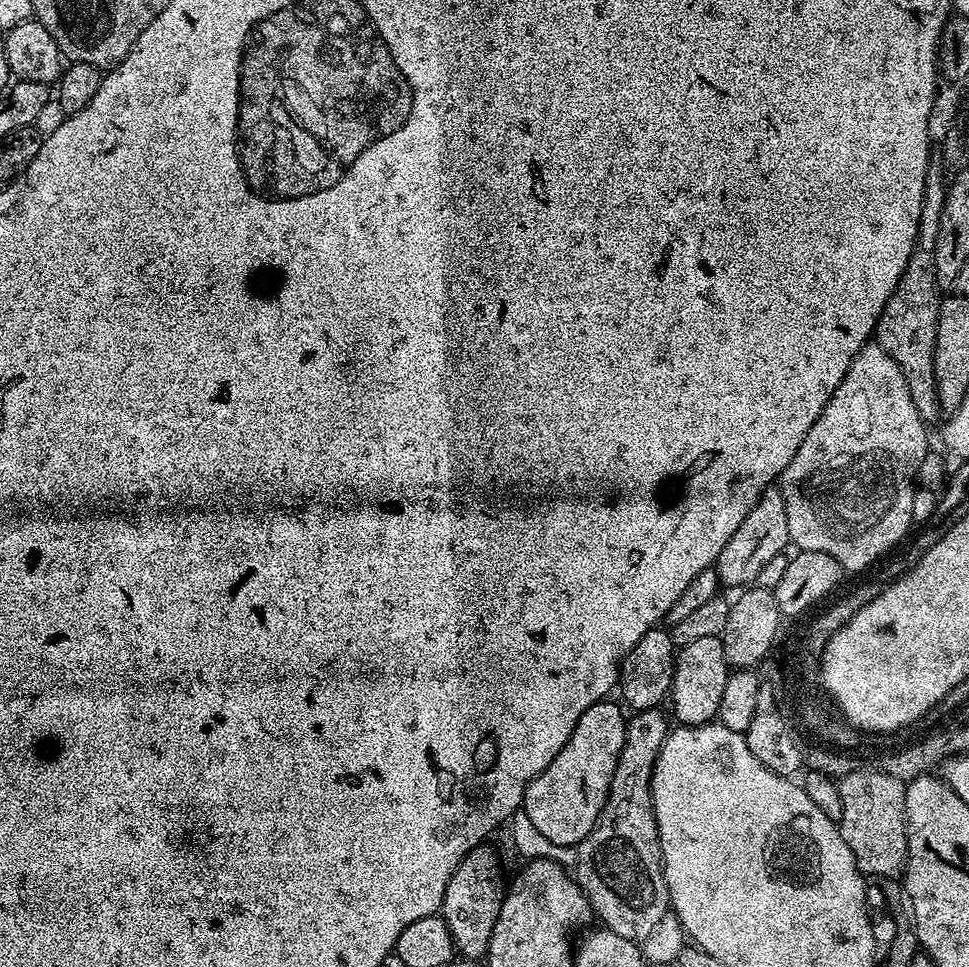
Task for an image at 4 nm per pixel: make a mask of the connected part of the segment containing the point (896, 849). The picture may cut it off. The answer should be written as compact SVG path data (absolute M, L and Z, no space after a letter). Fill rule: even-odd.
M863 766L854 773L846 774L838 780L840 793L842 794L842 818L838 822L838 827L846 846L850 846L850 854L854 854L856 864L864 873L865 877L872 878L896 878L903 873L904 863L908 861L908 819L906 818L906 784L905 781L884 774L875 766Z

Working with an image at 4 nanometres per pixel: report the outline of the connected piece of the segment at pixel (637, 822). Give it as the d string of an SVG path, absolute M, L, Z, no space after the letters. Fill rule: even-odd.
M647 708L645 712L636 712L631 719L628 720L628 730L626 732L626 738L624 739L624 746L622 748L622 754L618 760L618 766L614 774L612 775L612 782L610 784L610 790L608 791L608 797L604 803L604 809L600 812L598 822L594 826L594 830L590 830L590 834L586 834L586 838L580 844L575 845L574 852L576 852L576 872L574 868L574 876L578 881L579 886L583 892L588 896L589 902L592 904L593 913L601 920L599 923L603 927L610 929L614 934L618 934L622 938L627 940L635 940L642 942L650 935L654 930L654 926L658 925L658 922L662 921L664 915L670 912L670 901L668 898L668 883L664 877L664 860L660 857L660 831L656 825L656 815L654 814L654 806L652 805L652 771L656 765L656 759L658 754L662 750L664 745L664 739L668 737L670 731L670 723L663 716L663 711L660 708Z

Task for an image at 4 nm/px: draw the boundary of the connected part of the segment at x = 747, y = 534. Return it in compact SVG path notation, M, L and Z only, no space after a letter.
M770 486L760 495L760 501L742 518L742 526L734 530L734 534L722 546L722 554L715 562L715 570L720 575L721 585L739 589L755 581L758 570L770 562L770 558L781 555L784 547L789 547L788 523L786 522L786 502L782 498L779 487Z

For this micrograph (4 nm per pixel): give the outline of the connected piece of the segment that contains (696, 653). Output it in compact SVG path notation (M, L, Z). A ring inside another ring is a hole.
M721 637L698 638L698 642L690 642L685 648L679 649L670 693L670 705L672 704L677 718L680 719L677 721L684 726L713 723L717 719L729 673L730 665Z

